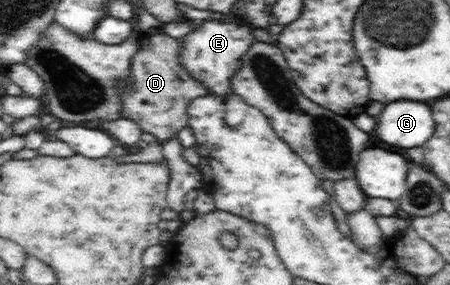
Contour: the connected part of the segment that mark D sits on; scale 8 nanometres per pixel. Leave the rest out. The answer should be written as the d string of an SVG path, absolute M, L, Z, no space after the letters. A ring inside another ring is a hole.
M165 33L151 35L145 43L141 43L136 55L133 55L129 78L121 80L116 85L117 99L121 104L120 117L135 121L144 132L155 135L160 144L177 138L179 131L186 126L188 105L191 104L191 101L210 93L210 90L206 89L205 82L195 79L194 75L187 71L187 67L183 67L182 51L183 42L181 39L173 39Z

